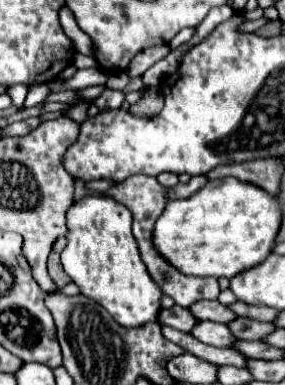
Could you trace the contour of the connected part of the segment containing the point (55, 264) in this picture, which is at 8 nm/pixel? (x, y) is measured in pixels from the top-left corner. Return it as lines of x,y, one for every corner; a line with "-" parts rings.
61,237
61,239
57,239
55,241
55,245
53,245
53,251
51,251
51,255
49,255
49,263
47,263
47,269
49,269
49,275
51,275
51,279
55,281
55,285
61,289
61,287
65,287
67,283
71,283
71,277
63,271
63,265
61,265
61,259
59,259
59,255
61,255
61,251
63,251
63,247
65,247
65,237

